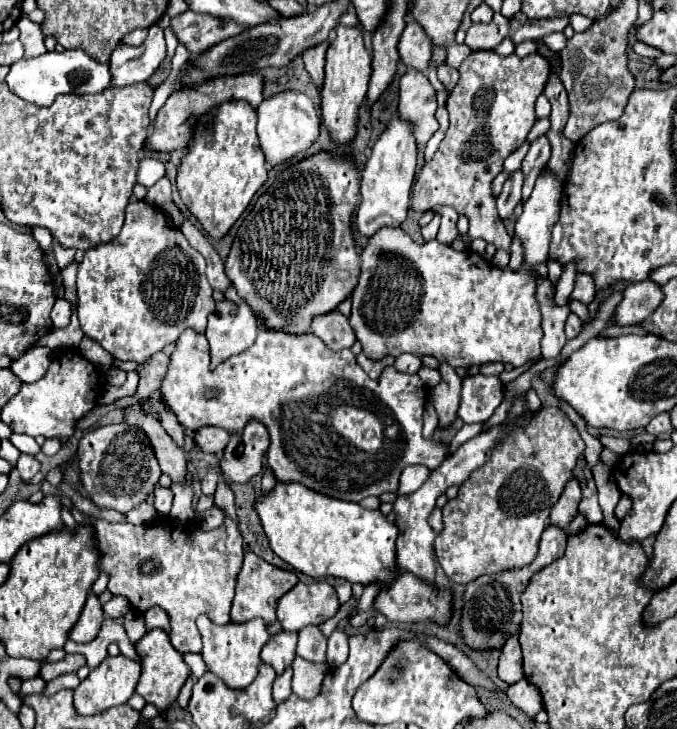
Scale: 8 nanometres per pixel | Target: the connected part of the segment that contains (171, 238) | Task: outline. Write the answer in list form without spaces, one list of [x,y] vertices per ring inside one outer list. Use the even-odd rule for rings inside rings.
[[[144,200],[132,202],[132,204],[126,206],[126,222],[122,226],[122,232],[112,242],[98,244],[96,248],[90,248],[88,252],[84,252],[84,260],[78,266],[76,286],[78,286],[78,318],[80,318],[80,326],[82,326],[84,334],[90,336],[92,340],[96,340],[104,350],[108,350],[116,360],[122,360],[122,362],[136,362],[136,364],[146,362],[152,354],[160,352],[166,344],[176,342],[180,332],[184,332],[188,328],[196,328],[196,332],[204,334],[208,312],[212,312],[212,308],[216,306],[216,302],[212,298],[212,288],[210,288],[210,284],[206,280],[206,260],[204,260],[204,256],[196,248],[190,246],[190,242],[186,240],[186,236],[178,228],[170,226],[170,220],[168,220],[168,216],[166,216],[166,212],[162,208],[148,206]]]

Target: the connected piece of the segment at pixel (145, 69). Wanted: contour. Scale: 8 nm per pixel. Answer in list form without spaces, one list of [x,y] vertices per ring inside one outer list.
[[[152,26],[148,38],[142,46],[126,46],[120,44],[114,50],[114,56],[110,58],[110,72],[112,72],[112,86],[126,88],[128,84],[146,82],[160,62],[166,56],[166,44],[164,44],[164,30]]]

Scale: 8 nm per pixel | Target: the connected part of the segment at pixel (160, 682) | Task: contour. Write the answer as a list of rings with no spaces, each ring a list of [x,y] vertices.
[[[150,630],[146,632],[136,644],[134,644],[138,656],[140,656],[140,664],[142,664],[142,676],[140,682],[136,686],[136,692],[148,702],[154,704],[160,712],[166,710],[176,698],[180,688],[184,686],[186,678],[188,678],[188,664],[182,660],[182,654],[176,652],[176,648],[170,644],[170,638],[166,632],[162,630]]]

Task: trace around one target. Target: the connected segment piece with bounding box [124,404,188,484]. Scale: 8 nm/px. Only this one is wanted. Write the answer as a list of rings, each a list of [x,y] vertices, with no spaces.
[[[138,404],[126,408],[124,422],[142,428],[142,430],[148,434],[150,444],[152,444],[152,448],[154,448],[154,454],[156,454],[156,458],[158,458],[158,462],[160,462],[162,472],[168,474],[168,476],[172,478],[172,482],[184,484],[186,474],[188,474],[188,454],[186,454],[184,448],[180,448],[180,446],[168,436],[168,432],[160,426],[160,422],[158,422],[156,418],[142,416]]]

